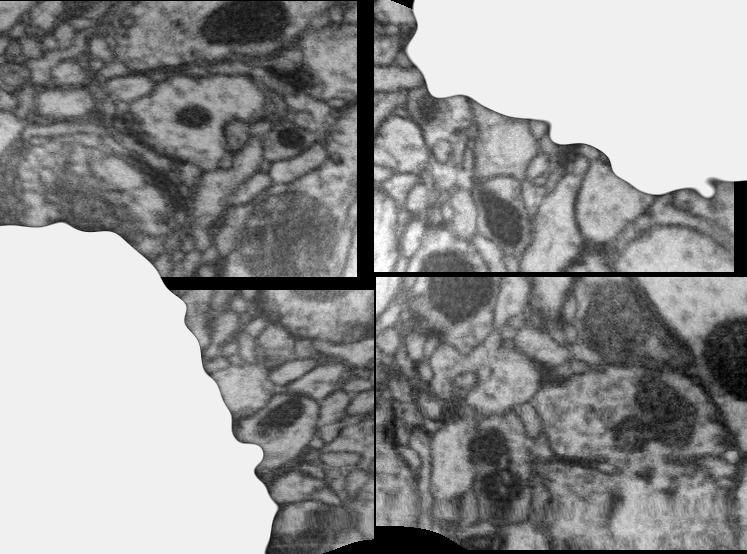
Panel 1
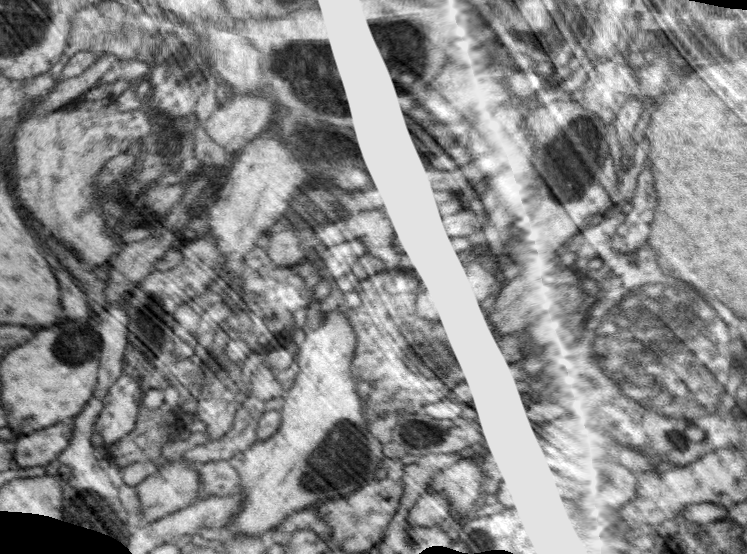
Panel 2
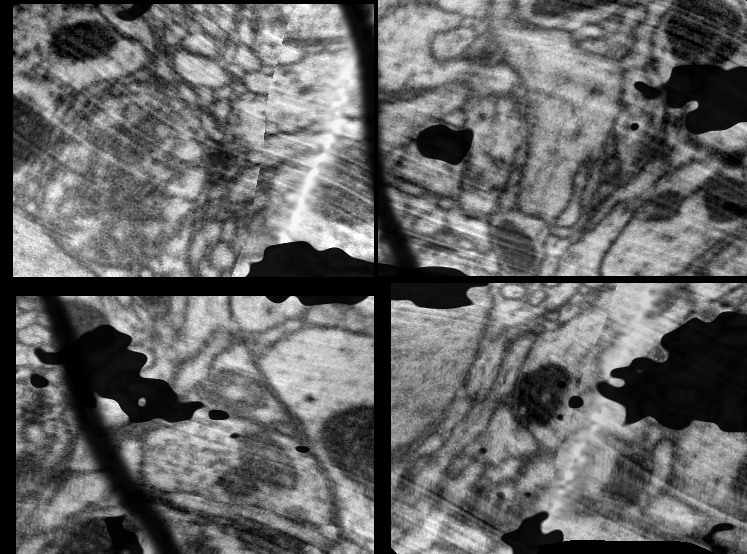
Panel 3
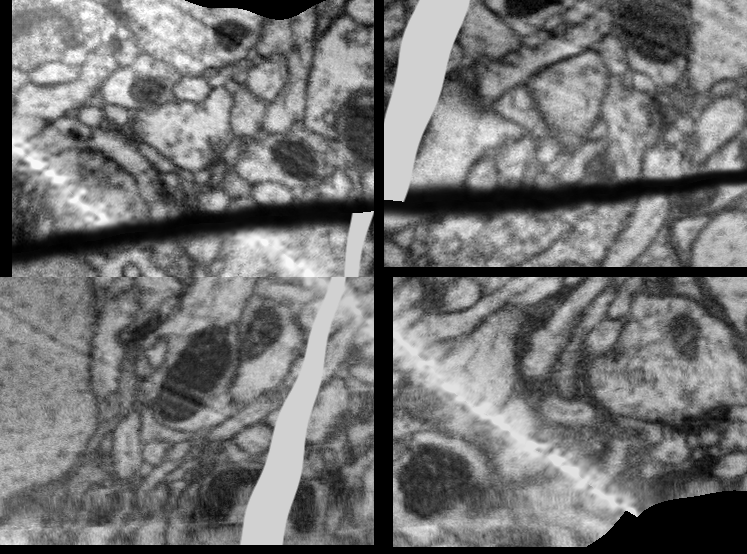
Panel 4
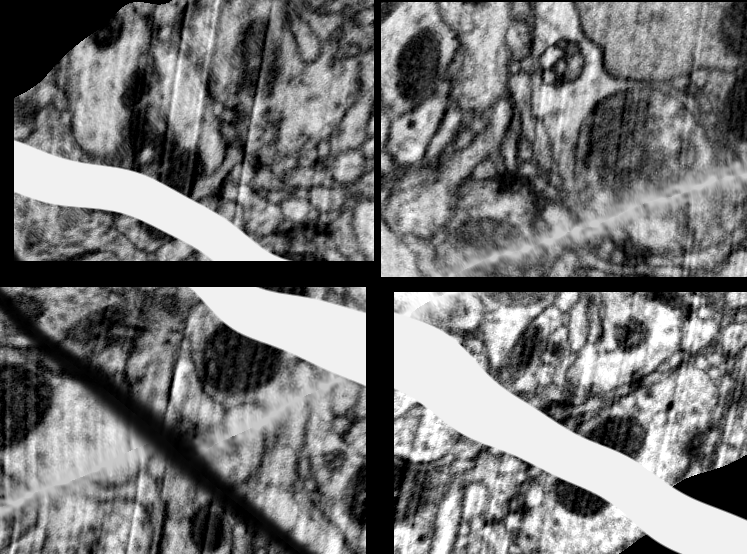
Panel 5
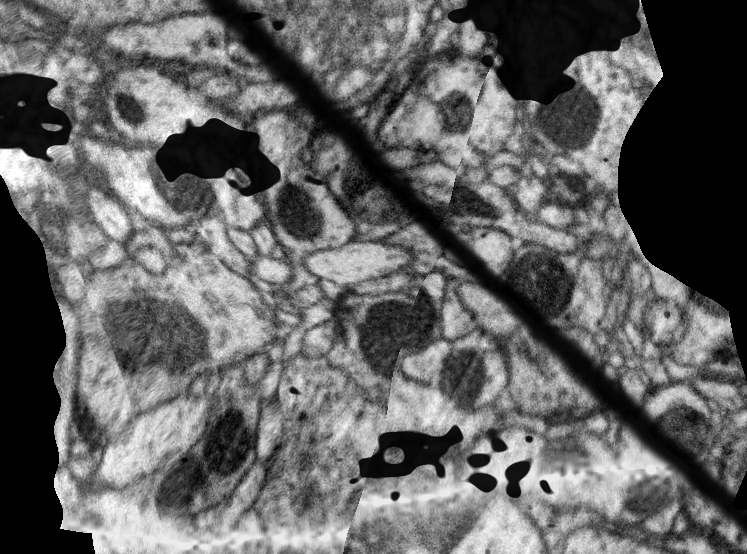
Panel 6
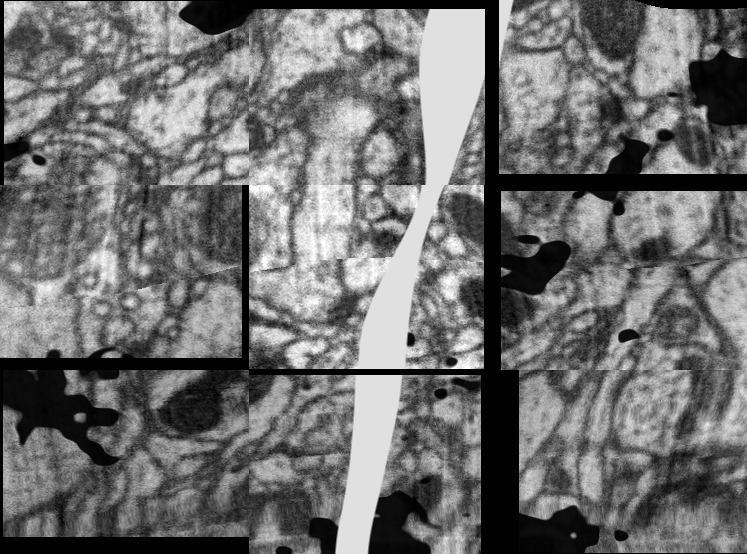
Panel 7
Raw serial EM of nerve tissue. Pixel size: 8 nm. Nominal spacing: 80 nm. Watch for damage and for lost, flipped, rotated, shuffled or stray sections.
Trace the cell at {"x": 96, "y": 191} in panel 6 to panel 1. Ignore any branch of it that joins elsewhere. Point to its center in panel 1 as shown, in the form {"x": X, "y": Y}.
{"x": 296, "y": 485}

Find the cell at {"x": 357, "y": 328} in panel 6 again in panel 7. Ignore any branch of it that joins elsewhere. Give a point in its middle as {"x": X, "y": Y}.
{"x": 505, "y": 295}

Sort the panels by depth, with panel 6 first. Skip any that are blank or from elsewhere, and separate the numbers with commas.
6, 5, 1, 3, 7, 4, 2

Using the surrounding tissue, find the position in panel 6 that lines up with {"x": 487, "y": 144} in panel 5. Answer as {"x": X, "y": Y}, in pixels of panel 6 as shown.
{"x": 281, "y": 147}

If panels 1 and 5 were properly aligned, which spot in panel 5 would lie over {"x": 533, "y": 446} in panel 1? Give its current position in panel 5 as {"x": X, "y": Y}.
{"x": 124, "y": 248}

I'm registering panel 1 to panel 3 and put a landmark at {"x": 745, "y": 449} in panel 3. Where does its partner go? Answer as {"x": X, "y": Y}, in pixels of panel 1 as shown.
{"x": 390, "y": 467}

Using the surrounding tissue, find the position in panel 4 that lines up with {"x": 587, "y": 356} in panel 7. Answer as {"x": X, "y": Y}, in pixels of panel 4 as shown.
{"x": 563, "y": 316}

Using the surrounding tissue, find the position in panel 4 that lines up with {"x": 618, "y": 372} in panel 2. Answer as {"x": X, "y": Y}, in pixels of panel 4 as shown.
{"x": 126, "y": 198}

